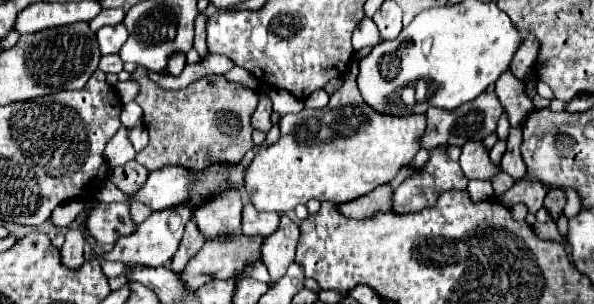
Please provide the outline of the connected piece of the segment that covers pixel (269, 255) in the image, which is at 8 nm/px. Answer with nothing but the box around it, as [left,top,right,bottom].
[261,216,299,284]

